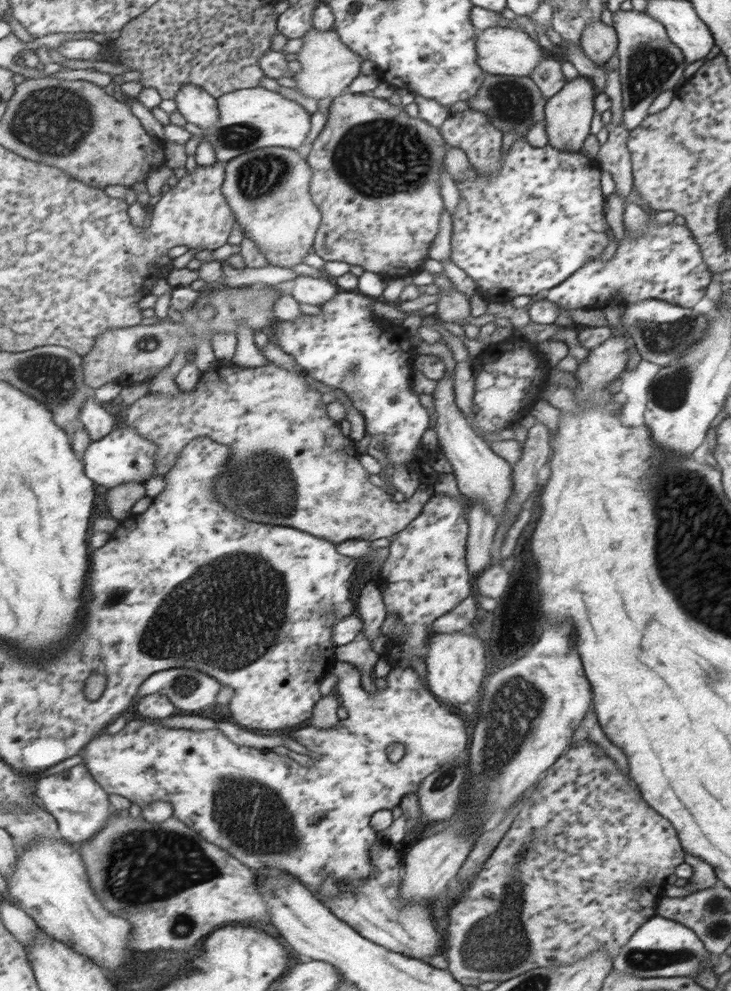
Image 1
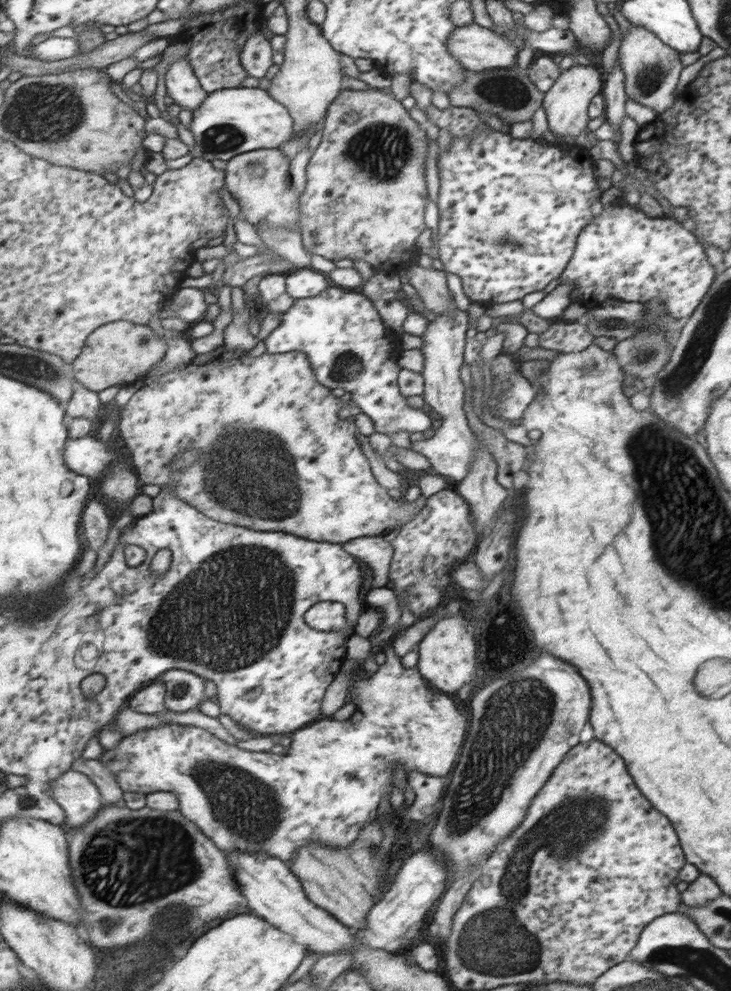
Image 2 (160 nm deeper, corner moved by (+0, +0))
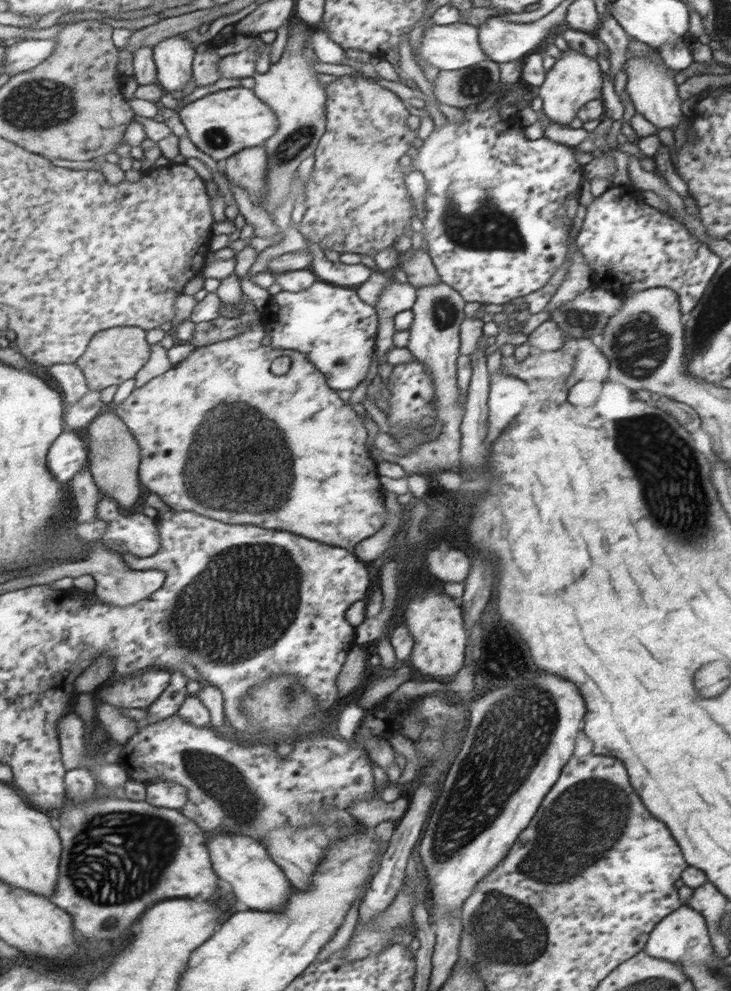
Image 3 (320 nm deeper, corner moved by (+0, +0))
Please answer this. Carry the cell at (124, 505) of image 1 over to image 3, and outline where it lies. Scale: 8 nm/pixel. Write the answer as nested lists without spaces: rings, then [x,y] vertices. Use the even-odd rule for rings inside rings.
[[[101,413],[86,430],[89,449],[87,466],[94,476],[101,493],[114,496],[120,506],[131,508],[141,498],[140,462],[142,459],[140,444],[130,432],[128,424],[116,413]]]

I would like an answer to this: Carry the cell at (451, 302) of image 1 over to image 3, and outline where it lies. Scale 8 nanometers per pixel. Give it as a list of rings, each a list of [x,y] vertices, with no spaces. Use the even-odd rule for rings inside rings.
[[[420,249],[415,251],[408,261],[400,262],[398,268],[407,274],[408,283],[417,290],[442,283],[441,275],[429,252]]]

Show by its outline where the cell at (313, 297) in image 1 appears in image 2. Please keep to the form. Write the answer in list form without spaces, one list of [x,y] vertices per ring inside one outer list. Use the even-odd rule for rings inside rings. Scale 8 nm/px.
[[[312,268],[295,269],[286,274],[287,294],[293,299],[319,296],[333,284],[327,274]]]

